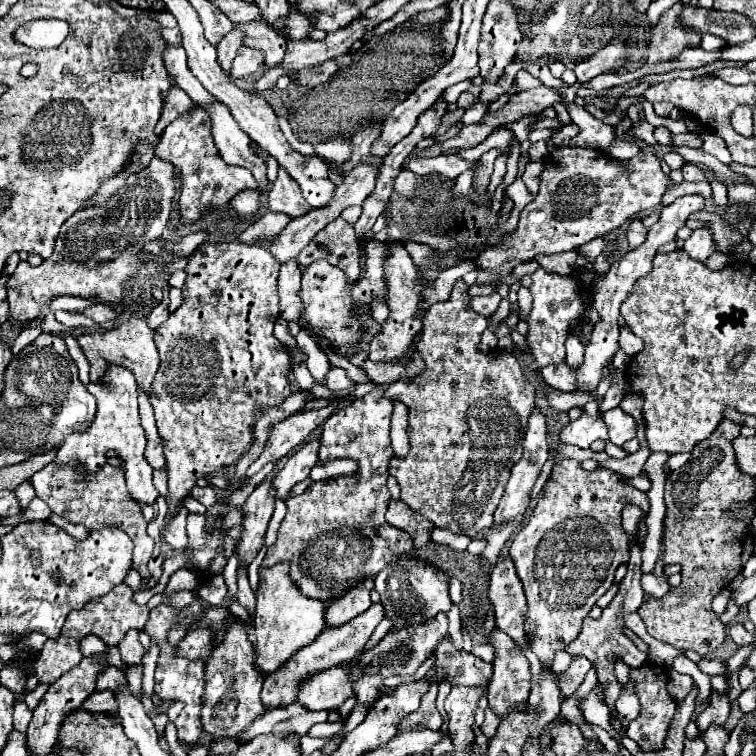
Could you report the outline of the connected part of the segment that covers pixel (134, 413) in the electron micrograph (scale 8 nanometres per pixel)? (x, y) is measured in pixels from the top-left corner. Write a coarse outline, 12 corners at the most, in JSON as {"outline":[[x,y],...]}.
{"outline":[[108,365],[88,391],[98,413],[66,437],[58,465],[102,467],[114,449],[126,485],[152,505],[156,487],[144,459],[134,373]]}

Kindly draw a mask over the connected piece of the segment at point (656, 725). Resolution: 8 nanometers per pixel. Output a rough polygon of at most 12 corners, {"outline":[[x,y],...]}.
{"outline":[[630,669],[640,715],[628,737],[642,751],[664,747],[676,701],[668,671]]}

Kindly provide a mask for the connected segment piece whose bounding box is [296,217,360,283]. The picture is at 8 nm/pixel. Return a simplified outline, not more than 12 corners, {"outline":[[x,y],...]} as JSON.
{"outline":[[338,217],[296,257],[300,273],[316,257],[360,275],[352,225]]}

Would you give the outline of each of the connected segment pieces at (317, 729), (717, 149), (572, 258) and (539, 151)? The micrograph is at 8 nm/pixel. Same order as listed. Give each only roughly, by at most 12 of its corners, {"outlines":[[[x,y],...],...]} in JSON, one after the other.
{"outlines":[[[343,720],[321,722],[313,725],[308,735],[313,738],[325,738],[341,730]],[[702,133],[702,149],[720,159],[724,165],[732,161],[721,137]],[[576,251],[538,255],[547,272],[568,275],[573,271]],[[546,142],[533,143],[528,154],[531,161],[543,161],[548,155]]]}

